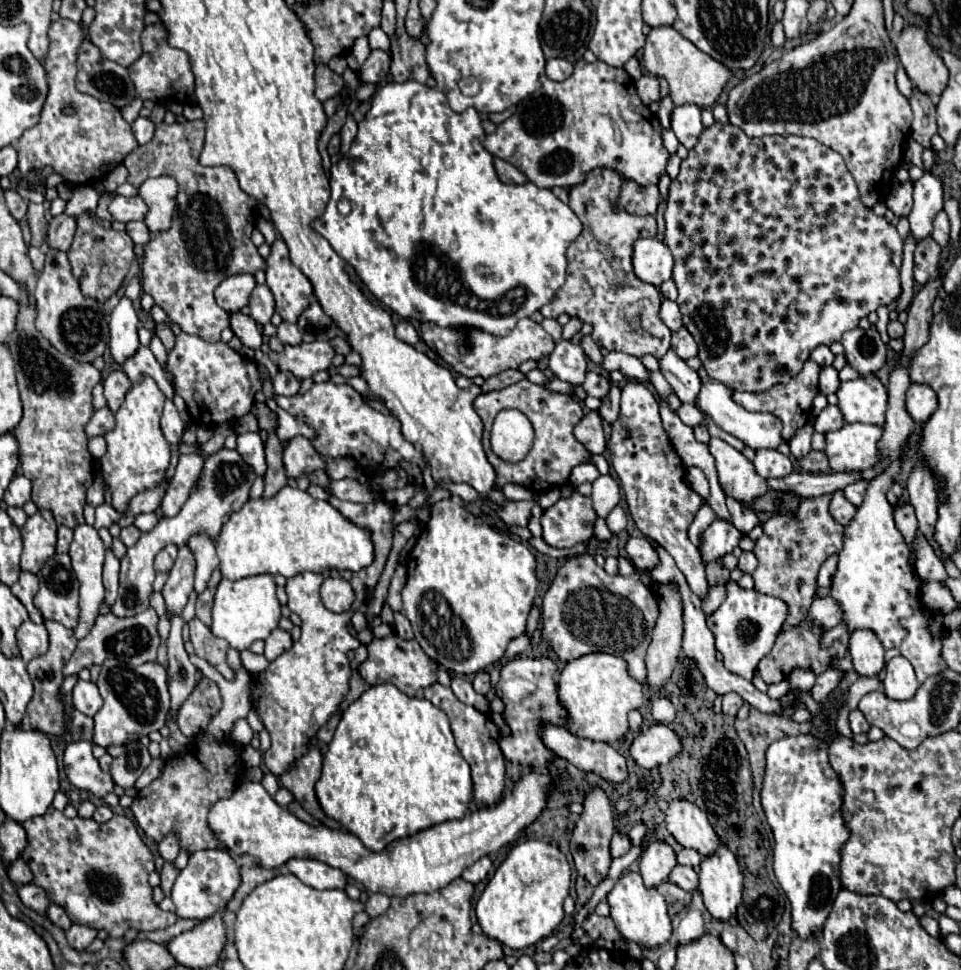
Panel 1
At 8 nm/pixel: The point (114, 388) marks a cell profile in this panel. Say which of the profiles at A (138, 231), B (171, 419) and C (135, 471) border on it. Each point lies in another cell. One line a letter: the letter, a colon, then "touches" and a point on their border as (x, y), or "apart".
A: apart
B: apart
C: touches (124, 398)

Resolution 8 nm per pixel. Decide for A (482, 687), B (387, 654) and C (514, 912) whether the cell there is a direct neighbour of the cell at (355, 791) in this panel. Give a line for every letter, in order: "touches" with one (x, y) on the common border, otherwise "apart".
A: apart
B: touches (397, 688)
C: apart

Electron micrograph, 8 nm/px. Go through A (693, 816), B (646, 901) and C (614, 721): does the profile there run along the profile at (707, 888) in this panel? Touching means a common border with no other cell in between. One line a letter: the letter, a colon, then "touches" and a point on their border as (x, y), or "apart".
A: touches (714, 851)
B: apart
C: apart

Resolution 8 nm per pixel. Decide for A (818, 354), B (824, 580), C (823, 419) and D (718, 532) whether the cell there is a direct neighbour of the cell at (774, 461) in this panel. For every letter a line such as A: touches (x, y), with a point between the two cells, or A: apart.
A: apart
B: apart
C: apart
D: apart

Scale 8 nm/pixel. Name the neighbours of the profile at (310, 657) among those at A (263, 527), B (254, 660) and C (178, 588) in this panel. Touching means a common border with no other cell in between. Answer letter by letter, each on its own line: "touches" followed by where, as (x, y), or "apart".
A: touches (305, 571)
B: touches (261, 671)
C: apart

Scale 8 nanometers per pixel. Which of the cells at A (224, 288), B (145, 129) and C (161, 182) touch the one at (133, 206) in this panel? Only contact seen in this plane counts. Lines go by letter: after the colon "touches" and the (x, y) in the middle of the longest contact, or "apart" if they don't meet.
A: apart
B: apart
C: touches (146, 205)

